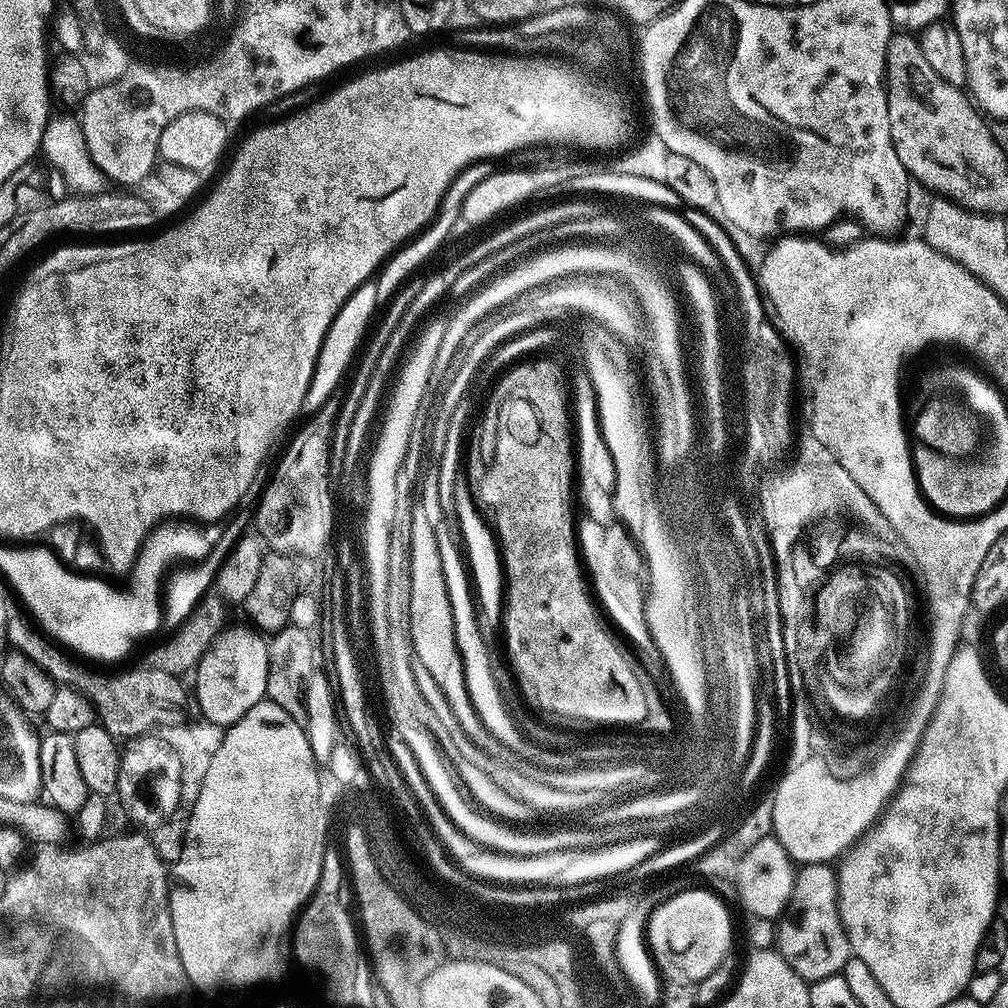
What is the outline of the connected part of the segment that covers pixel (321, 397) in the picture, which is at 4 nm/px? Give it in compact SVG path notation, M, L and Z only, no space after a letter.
M372 280L360 284L358 290L339 308L338 314L335 315L334 320L331 322L330 329L327 330L326 337L319 348L314 374L311 375L310 386L307 388L306 398L303 400L302 410L305 413L316 412L325 404L328 397L335 395L338 390L336 388L346 370L348 372L351 369L361 342L367 335L368 324L380 304L377 300L376 288L376 283Z

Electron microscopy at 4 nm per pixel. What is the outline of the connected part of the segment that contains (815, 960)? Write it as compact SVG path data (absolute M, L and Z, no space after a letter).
M831 863L803 865L794 880L794 908L795 904L796 917L780 928L779 952L809 982L843 973L852 946L841 919L837 869Z

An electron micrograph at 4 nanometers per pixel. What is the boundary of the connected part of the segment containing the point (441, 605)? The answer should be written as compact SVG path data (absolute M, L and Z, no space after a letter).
M416 510L410 526L410 634L413 636L415 659L430 670L434 682L438 682L442 694L446 694L454 717L470 742L478 744L478 734L484 723L478 718L466 690L466 674L454 634L454 614L450 610L450 598L446 594L446 578L442 578L442 558L438 558L438 542L434 539L434 526L430 526L426 514Z

